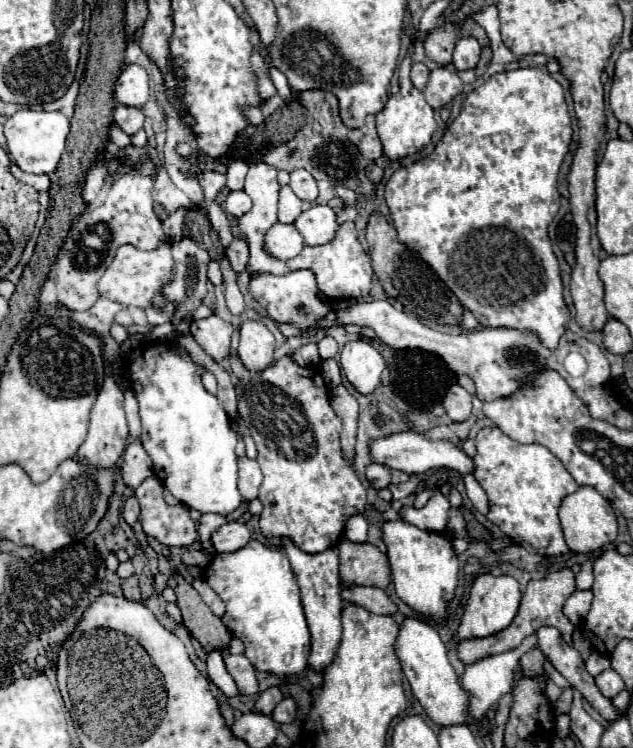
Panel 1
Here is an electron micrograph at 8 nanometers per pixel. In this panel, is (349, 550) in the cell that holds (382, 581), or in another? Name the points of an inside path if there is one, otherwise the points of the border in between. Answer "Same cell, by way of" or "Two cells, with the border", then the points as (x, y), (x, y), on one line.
Same cell, by way of (364, 559)

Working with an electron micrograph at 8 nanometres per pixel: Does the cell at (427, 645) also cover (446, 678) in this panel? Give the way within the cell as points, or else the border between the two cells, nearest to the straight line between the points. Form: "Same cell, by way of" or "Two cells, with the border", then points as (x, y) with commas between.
Same cell, by way of (439, 660)

